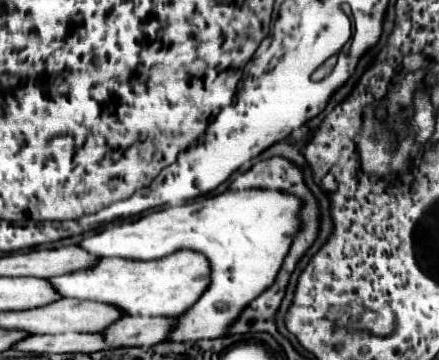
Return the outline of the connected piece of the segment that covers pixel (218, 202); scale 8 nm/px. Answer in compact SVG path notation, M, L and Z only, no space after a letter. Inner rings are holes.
M225 191L215 197L195 199L189 205L151 211L135 221L109 225L91 237L85 237L79 247L95 257L123 257L133 261L161 259L183 249L205 255L211 265L211 283L193 307L175 317L167 341L217 339L225 335L225 327L237 319L241 307L251 303L253 297L275 281L297 231L297 211L299 199L281 191Z

